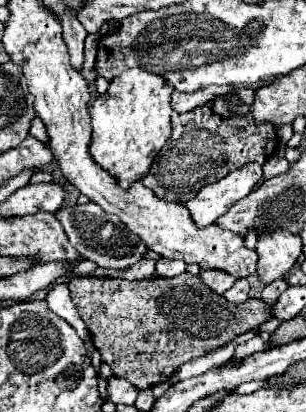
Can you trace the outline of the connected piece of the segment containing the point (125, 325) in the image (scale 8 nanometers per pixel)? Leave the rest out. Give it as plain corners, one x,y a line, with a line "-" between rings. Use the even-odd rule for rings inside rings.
181,273
173,279
155,277
149,281
125,281
125,279
95,279
95,277
81,277
71,279
67,283
73,303
85,321
93,345
101,353
101,361
113,369
115,377
127,379
139,391
155,387
171,379
171,375
187,361
203,357
219,347
225,347
241,333
259,327
267,319
271,319
271,311
265,307
261,299
247,299
241,307
229,303
223,295
217,295
201,283
199,275

